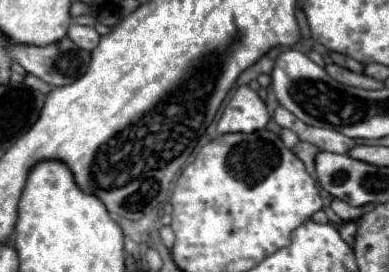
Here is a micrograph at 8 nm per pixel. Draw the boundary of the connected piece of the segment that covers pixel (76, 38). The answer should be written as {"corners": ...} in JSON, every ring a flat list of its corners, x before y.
{"corners":[[76,23,70,25,68,37,70,37,80,49,86,49,86,51,92,51,92,49,98,45,98,41,100,41,100,35,94,31,94,27,76,25]]}

